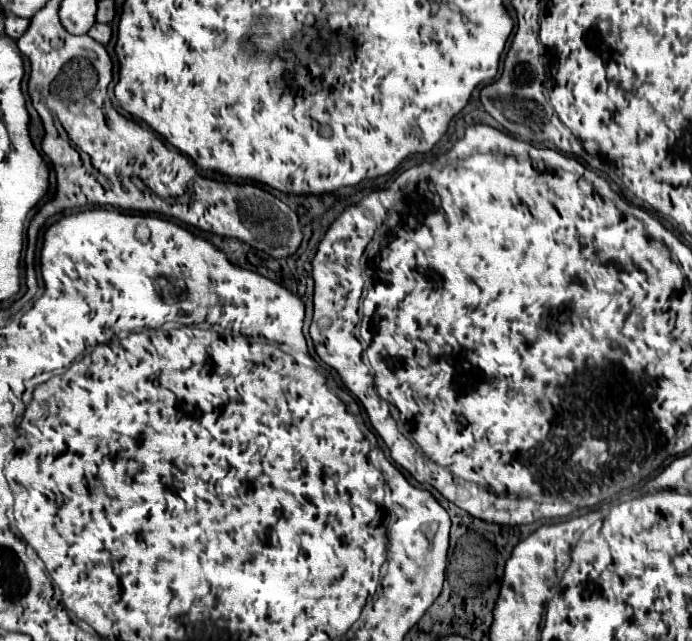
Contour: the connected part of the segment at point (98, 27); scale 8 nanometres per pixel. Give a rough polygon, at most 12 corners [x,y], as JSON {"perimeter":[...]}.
{"perimeter":[[94,24],[88,32],[94,40],[108,44],[112,28]]}

